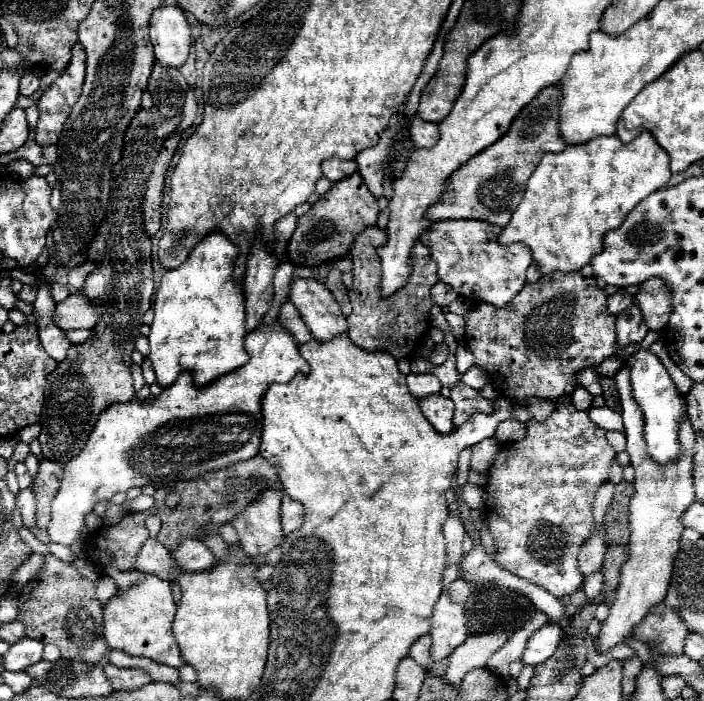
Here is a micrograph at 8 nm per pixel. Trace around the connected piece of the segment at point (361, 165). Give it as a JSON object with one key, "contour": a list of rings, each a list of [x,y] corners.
{"contour":[[[400,109],[398,113],[394,113],[388,121],[388,127],[384,129],[384,133],[380,135],[380,141],[374,147],[368,147],[364,151],[360,151],[356,155],[356,163],[358,163],[358,171],[366,183],[366,187],[370,189],[370,193],[378,199],[384,195],[384,181],[386,179],[398,179],[406,167],[406,161],[410,161],[410,153],[416,149],[414,141],[410,137],[410,119],[404,115],[404,111]]]}

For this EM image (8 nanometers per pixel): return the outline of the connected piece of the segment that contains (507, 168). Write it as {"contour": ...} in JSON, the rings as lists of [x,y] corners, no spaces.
{"contour":[[[554,83],[552,87],[544,87],[530,103],[524,107],[512,121],[510,129],[490,147],[474,155],[468,163],[454,171],[454,175],[444,183],[444,191],[440,199],[436,199],[426,217],[430,221],[442,219],[482,219],[500,227],[506,227],[512,213],[522,201],[524,187],[532,171],[540,163],[540,155],[544,153],[560,153],[568,147],[566,139],[560,133],[560,103],[562,93],[560,85]]]}

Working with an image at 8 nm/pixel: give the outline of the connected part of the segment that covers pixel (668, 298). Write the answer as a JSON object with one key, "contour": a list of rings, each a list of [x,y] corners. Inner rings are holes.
{"contour":[[[660,277],[644,281],[634,301],[642,309],[642,317],[648,329],[658,331],[668,325],[668,319],[672,315],[672,295]]]}

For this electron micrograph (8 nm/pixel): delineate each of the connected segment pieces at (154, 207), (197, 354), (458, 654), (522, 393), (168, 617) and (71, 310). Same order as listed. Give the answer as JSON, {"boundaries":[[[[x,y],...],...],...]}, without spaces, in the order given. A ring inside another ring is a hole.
{"boundaries":[[[[182,131],[178,133],[172,133],[168,139],[166,139],[166,145],[164,149],[160,151],[156,163],[154,163],[154,169],[152,169],[152,175],[148,179],[148,191],[144,195],[144,223],[146,223],[146,231],[148,235],[156,235],[156,231],[160,229],[160,223],[162,223],[162,197],[164,197],[164,179],[166,179],[166,171],[170,167],[170,161],[176,153],[176,147],[180,143],[180,137],[182,137]]],[[[212,231],[204,235],[184,265],[162,275],[154,295],[154,321],[150,325],[150,355],[156,379],[168,387],[176,377],[190,369],[198,385],[234,371],[248,363],[250,355],[244,349],[244,287],[232,279],[238,249],[224,233]]],[[[492,631],[484,635],[472,635],[468,637],[452,655],[448,657],[448,669],[444,673],[444,679],[452,685],[460,685],[462,677],[478,667],[484,667],[484,663],[490,659],[494,651],[498,651],[510,637],[510,631]]],[[[554,271],[536,283],[526,283],[524,289],[504,307],[480,303],[470,311],[466,319],[466,345],[476,357],[476,365],[488,375],[490,383],[502,397],[510,397],[516,403],[528,399],[558,399],[560,395],[572,395],[576,389],[576,373],[600,365],[616,349],[616,317],[608,311],[606,291],[596,285],[594,277],[582,277],[580,273]]],[[[144,573],[136,585],[120,589],[104,605],[102,613],[104,613],[104,639],[110,649],[120,649],[128,655],[148,657],[156,663],[164,663],[176,669],[186,665],[186,661],[180,655],[178,643],[172,635],[172,619],[176,613],[176,605],[168,581]]],[[[78,291],[70,293],[62,303],[56,305],[52,319],[60,329],[92,329],[100,317],[100,301],[88,301]]]]}

